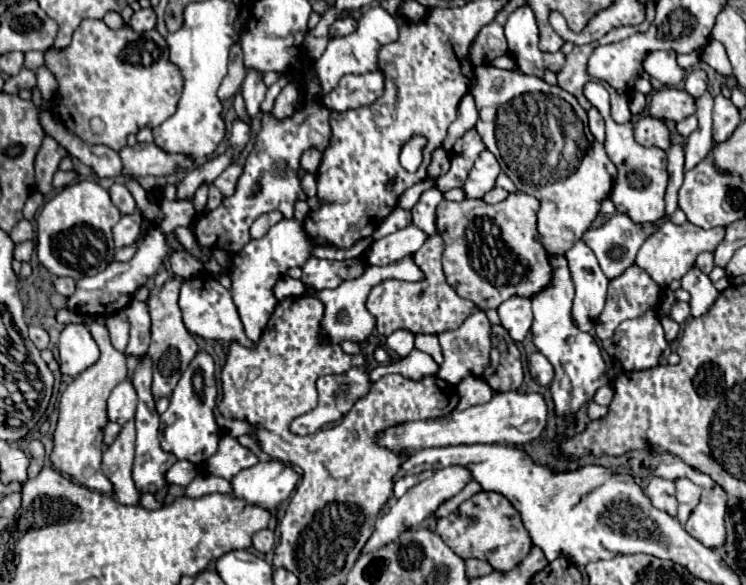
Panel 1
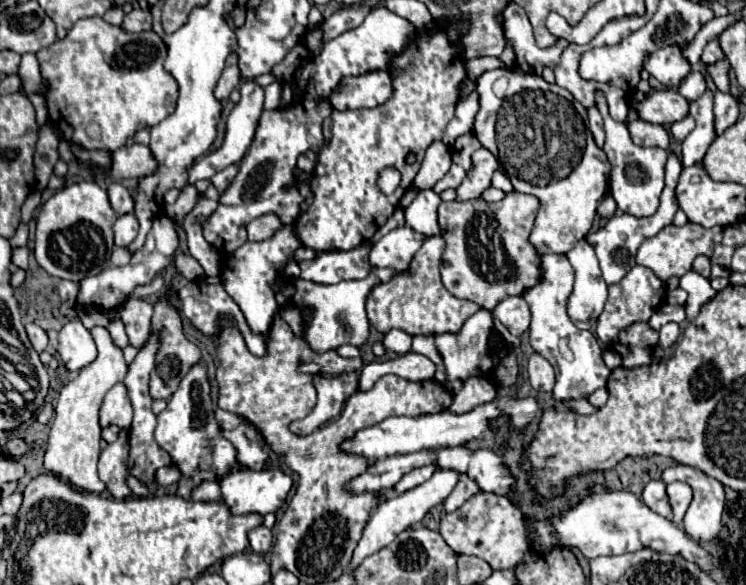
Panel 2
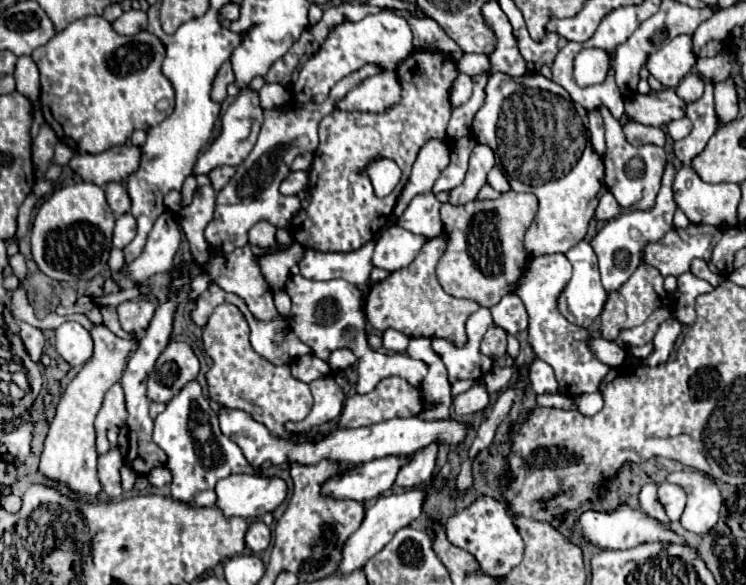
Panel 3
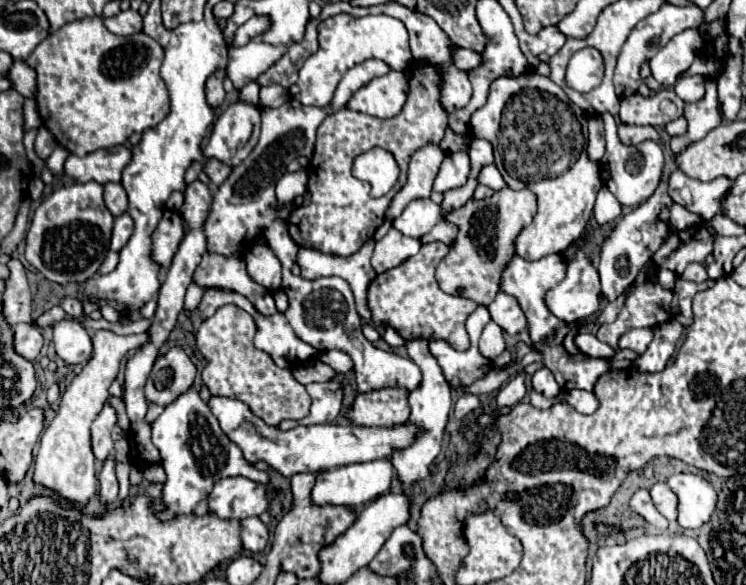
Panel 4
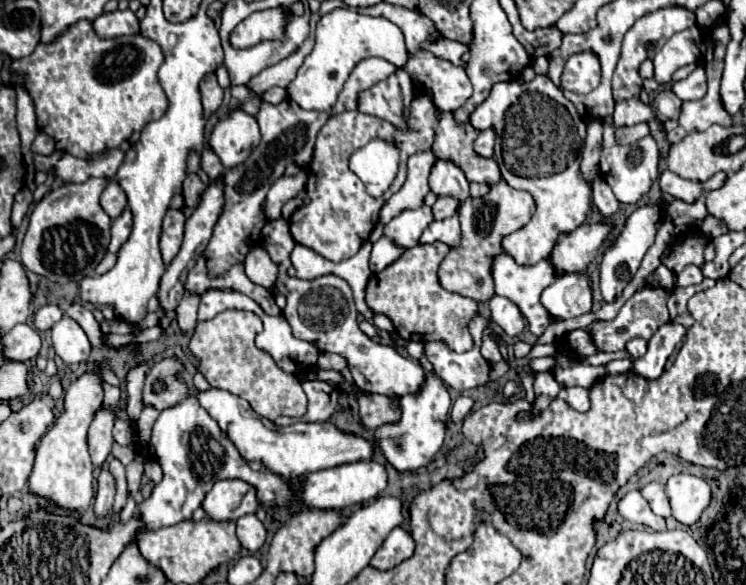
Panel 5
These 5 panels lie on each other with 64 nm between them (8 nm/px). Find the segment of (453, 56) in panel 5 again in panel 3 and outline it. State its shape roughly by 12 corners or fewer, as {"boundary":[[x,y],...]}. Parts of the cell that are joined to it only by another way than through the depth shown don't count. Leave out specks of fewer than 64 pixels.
{"boundary":[[464,54],[458,70],[470,78],[490,72],[492,64],[486,54]]}

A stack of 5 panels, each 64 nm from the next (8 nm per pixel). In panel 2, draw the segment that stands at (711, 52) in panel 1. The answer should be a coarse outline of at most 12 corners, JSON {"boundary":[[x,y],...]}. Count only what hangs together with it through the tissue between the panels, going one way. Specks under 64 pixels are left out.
{"boundary":[[714,38],[704,48],[702,62],[716,64],[724,60],[720,42]]}

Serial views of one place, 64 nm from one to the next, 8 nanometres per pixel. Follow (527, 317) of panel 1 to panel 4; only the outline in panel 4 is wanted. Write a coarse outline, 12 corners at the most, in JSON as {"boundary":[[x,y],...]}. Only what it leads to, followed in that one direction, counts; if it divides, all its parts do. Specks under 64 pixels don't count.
{"boundary":[[498,292],[488,306],[492,320],[506,332],[526,328],[526,316],[514,296]]}

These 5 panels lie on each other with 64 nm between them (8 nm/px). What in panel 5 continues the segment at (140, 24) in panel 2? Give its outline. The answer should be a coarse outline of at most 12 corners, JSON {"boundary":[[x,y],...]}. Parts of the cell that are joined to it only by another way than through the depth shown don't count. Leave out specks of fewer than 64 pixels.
{"boundary":[[132,10],[104,12],[94,20],[102,38],[140,32]]}

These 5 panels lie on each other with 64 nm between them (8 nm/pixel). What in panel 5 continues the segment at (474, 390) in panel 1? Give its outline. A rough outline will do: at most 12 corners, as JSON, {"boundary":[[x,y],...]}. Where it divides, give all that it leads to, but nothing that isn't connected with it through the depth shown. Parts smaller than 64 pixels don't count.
{"boundary":[[460,396],[452,406],[450,418],[464,420],[470,414],[474,400]]}

